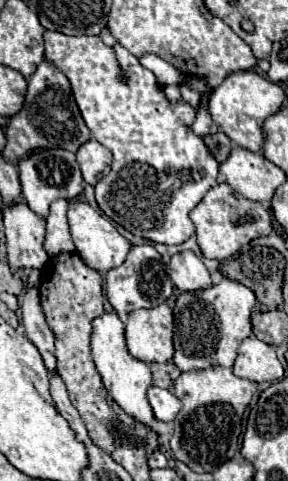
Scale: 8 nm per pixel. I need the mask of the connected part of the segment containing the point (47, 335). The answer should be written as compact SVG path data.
M37 269L31 273L29 287L21 301L21 319L23 319L25 335L39 349L39 353L45 361L45 367L49 369L49 373L55 373L55 365L57 365L57 359L53 353L55 351L55 343L53 343L55 335L49 329L43 309L39 305L39 271Z

